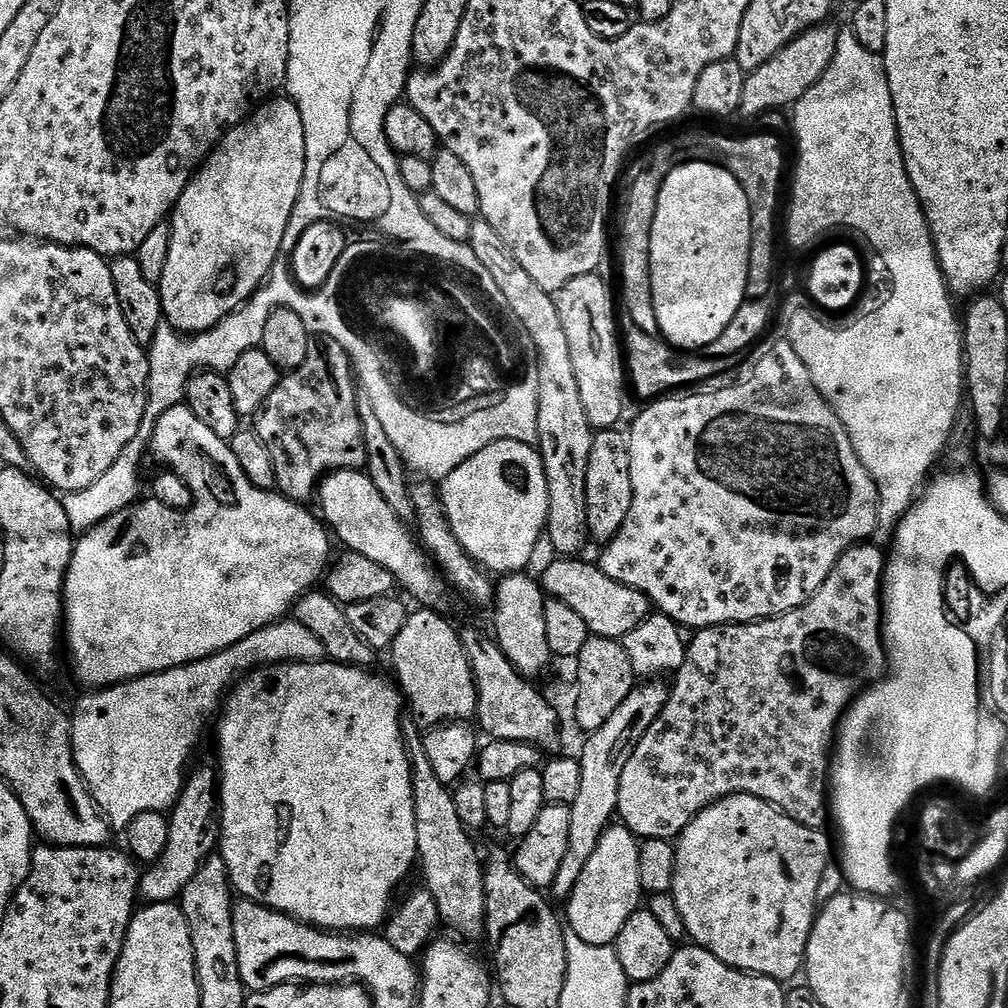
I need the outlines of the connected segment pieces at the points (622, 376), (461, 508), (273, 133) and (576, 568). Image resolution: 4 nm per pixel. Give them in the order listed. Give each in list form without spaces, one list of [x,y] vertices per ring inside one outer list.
[[[593,274],[590,276],[579,276],[570,282],[564,284],[564,289],[561,292],[555,293],[556,305],[558,306],[558,314],[562,314],[562,326],[566,329],[566,338],[570,342],[570,358],[574,361],[574,375],[578,378],[578,391],[582,394],[582,406],[586,409],[586,418],[590,422],[590,426],[594,430],[612,430],[617,427],[616,424],[624,416],[624,388],[626,392],[626,361],[622,355],[622,340],[618,335],[618,328],[616,332],[616,308],[618,312],[618,304],[614,299],[614,292],[608,289],[606,281],[600,277],[600,274]]]
[[[503,440],[466,458],[439,485],[446,518],[462,546],[489,573],[524,572],[548,526],[546,470],[533,445]]]
[[[290,98],[280,99],[259,105],[243,124],[225,134],[208,159],[193,172],[192,181],[172,208],[170,255],[158,287],[165,321],[178,332],[205,332],[222,322],[261,288],[281,259],[282,238],[286,238],[286,226],[302,190],[306,138],[298,106]]]
[[[556,558],[553,561],[538,576],[545,593],[553,600],[566,602],[566,606],[570,606],[570,610],[574,610],[574,614],[586,622],[591,635],[622,641],[624,636],[649,617],[650,605],[646,597],[630,586],[622,586],[622,582],[614,582],[614,578],[606,578],[606,574],[596,564],[587,564],[579,558]]]

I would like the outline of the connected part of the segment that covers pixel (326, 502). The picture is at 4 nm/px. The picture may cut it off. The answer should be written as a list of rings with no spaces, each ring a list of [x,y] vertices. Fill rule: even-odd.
[[[367,471],[328,473],[318,485],[319,500],[320,508],[324,511],[323,523],[337,541],[340,539],[345,544],[343,547],[347,551],[362,554],[362,558],[370,558],[370,562],[378,562],[378,566],[386,566],[386,570],[394,574],[397,585],[401,589],[405,588],[417,600],[417,605],[433,610],[441,607],[439,604],[450,593],[449,585],[434,567],[409,525],[402,523],[386,499],[382,498]]]

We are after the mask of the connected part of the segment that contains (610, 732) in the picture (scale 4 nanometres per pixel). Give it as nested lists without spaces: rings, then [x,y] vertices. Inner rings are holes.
[[[644,682],[633,688],[622,706],[618,706],[618,710],[610,714],[606,724],[585,739],[588,741],[584,744],[584,753],[579,753],[578,756],[582,766],[582,787],[578,798],[574,798],[570,805],[570,842],[550,889],[551,895],[556,895],[560,902],[567,901],[571,896],[578,878],[582,878],[582,870],[586,870],[586,862],[590,862],[590,854],[598,850],[602,834],[613,823],[617,815],[618,786],[622,786],[622,770],[626,770],[630,754],[634,754],[638,742],[642,742],[642,734],[646,734],[646,730],[654,726],[658,714],[662,714],[666,706],[669,685],[656,683],[660,682]]]

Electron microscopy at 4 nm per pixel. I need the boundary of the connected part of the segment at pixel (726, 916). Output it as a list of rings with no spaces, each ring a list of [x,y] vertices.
[[[727,796],[718,802],[714,802],[706,810],[699,812],[698,815],[695,816],[690,822],[690,826],[686,826],[686,830],[680,835],[674,844],[676,849],[676,861],[674,862],[674,882],[672,883],[672,890],[670,894],[678,906],[678,914],[682,914],[682,922],[688,931],[687,939],[691,941],[691,943],[697,948],[705,948],[706,950],[710,950],[710,954],[714,954],[714,958],[718,958],[722,962],[726,962],[726,966],[737,968],[743,972],[752,972],[756,976],[769,976],[770,978],[774,978],[775,980],[781,982],[789,982],[788,980],[794,979],[795,976],[799,974],[799,972],[801,975],[802,969],[805,967],[804,956],[808,952],[808,939],[810,938],[812,927],[814,926],[814,922],[816,921],[816,917],[818,915],[818,903],[816,904],[816,899],[818,899],[820,896],[820,883],[823,882],[824,875],[826,875],[828,872],[828,859],[830,859],[831,856],[833,859],[834,856],[833,841],[832,844],[830,841],[828,841],[828,836],[826,833],[827,831],[821,830],[819,828],[807,828],[798,822],[794,822],[794,818],[790,818],[784,812],[779,812],[779,810],[776,809],[776,807],[772,804],[768,804],[766,801],[759,800],[753,796]]]

